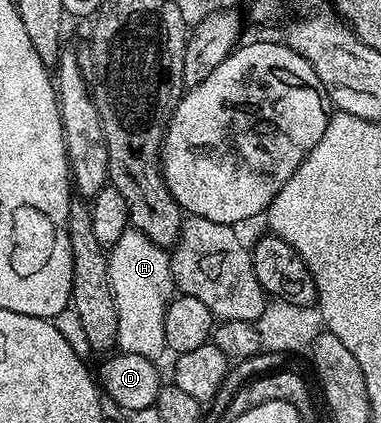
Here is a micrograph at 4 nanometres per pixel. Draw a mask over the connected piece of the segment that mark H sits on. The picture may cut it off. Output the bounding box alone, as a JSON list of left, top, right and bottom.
[107,226,176,361]

